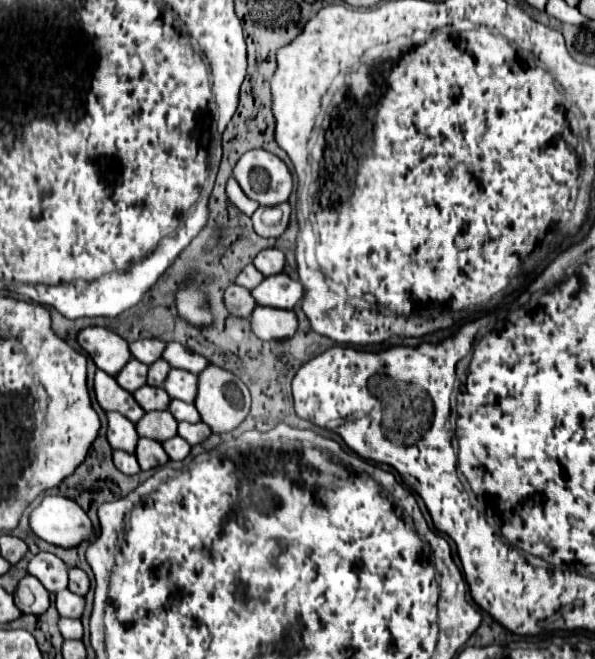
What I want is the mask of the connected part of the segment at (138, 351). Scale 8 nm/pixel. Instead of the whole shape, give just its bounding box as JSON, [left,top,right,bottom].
[129,338,167,366]

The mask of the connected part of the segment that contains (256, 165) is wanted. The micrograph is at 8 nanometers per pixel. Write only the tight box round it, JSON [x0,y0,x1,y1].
[233,150,293,206]

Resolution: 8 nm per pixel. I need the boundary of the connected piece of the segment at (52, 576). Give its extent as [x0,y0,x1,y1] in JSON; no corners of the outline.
[29,552,67,594]

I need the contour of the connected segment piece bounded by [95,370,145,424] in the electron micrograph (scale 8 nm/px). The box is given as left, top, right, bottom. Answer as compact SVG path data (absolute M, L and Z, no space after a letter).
M97 370L95 374L95 396L105 412L119 412L133 424L137 424L145 414L143 408L135 402L133 394L119 388L117 380L105 374L103 370Z

